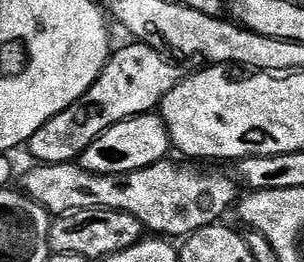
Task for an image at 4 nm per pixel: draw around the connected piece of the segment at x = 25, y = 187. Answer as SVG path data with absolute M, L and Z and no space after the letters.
M173 160L155 162L141 170L126 172L125 174L95 174L86 172L76 162L59 162L58 164L36 164L33 170L24 174L24 179L18 183L19 189L27 197L37 202L49 215L59 216L69 214L75 210L93 210L94 208L106 208L118 212L130 212L144 225L145 231L156 236L163 236L168 240L183 240L195 230L201 230L203 226L210 226L221 221L220 218L228 209L233 209L237 201L238 186L231 177L223 178L220 174L199 174L195 165L179 166Z

